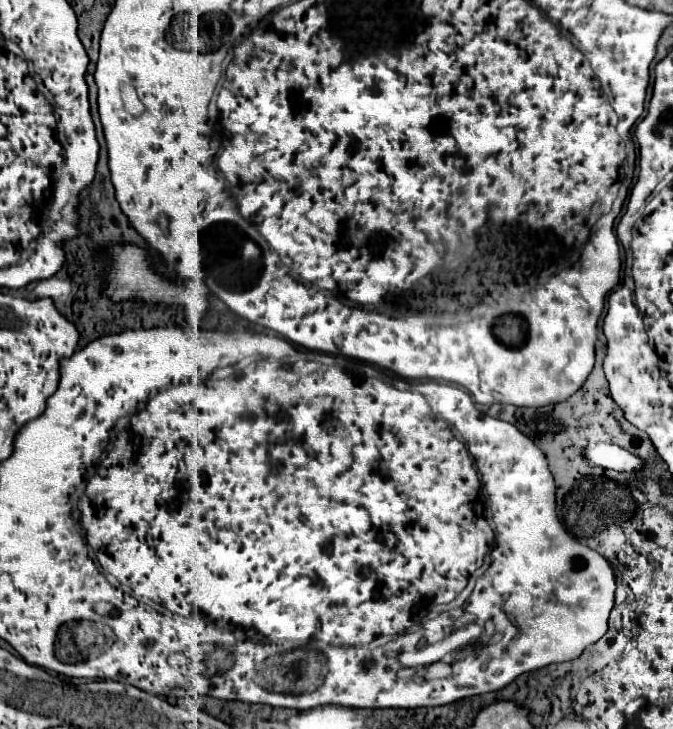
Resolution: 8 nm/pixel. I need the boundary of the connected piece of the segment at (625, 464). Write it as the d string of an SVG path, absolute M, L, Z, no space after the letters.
M609 443L589 445L583 453L591 465L597 465L603 469L637 473L637 469L641 469L641 465L645 465L645 461L641 461L641 457L621 449L619 445L609 445Z

